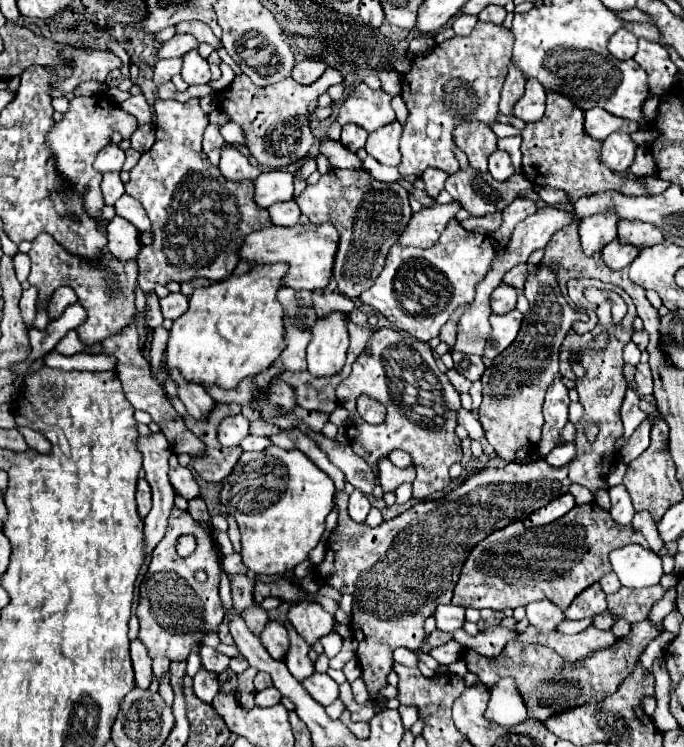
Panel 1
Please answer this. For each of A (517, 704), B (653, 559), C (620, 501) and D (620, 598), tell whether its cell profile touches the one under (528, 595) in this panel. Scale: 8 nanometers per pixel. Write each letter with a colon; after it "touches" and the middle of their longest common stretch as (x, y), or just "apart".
A: apart
B: touches (623, 546)
C: touches (616, 521)
D: apart

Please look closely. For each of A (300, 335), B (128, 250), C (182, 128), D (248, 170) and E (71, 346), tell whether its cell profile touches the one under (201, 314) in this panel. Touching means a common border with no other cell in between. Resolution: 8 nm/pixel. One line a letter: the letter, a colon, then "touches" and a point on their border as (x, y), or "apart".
A: touches (284, 320)
B: apart
C: touches (222, 279)
D: apart
E: apart

